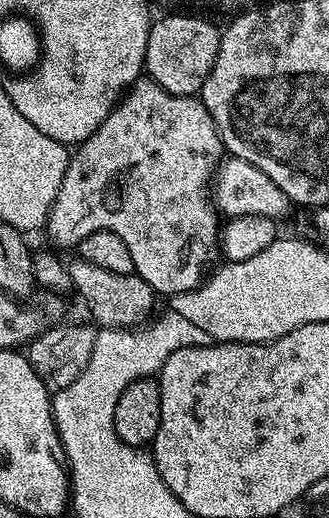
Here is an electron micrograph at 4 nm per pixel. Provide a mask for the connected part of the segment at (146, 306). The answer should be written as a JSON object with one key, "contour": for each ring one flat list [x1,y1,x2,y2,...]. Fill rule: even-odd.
{"contour":[[81,256,75,257,75,262,70,262,68,267,73,293,75,295,78,293,82,297,83,304,90,309,91,316,95,318,93,321,99,327,111,330,138,328,155,313,154,290,137,274,108,272,104,268,96,268,91,262,84,261]]}

